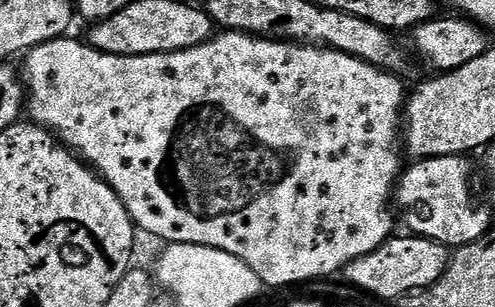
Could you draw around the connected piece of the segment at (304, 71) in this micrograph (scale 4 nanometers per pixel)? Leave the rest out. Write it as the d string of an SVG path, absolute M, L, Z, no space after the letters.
M220 31L218 34L206 40L201 46L193 46L184 52L158 52L148 56L118 56L117 54L105 54L101 50L92 48L90 43L79 40L64 38L45 42L41 46L30 49L26 53L27 61L21 64L21 79L25 85L25 108L30 119L34 123L44 127L48 132L54 132L80 160L86 162L98 175L103 177L103 181L119 195L121 202L126 206L131 221L135 223L136 229L140 233L148 232L151 236L163 240L167 244L196 244L197 246L209 246L217 250L225 250L233 254L233 258L241 258L253 274L257 274L260 285L271 288L283 288L286 284L303 284L306 280L319 280L322 276L331 276L334 272L342 273L348 264L352 264L357 258L365 254L377 251L386 240L392 239L391 216L387 213L387 204L392 203L395 195L395 185L398 184L401 173L404 171L405 163L399 157L401 152L401 125L405 120L405 91L398 75L385 72L382 68L374 68L371 64L359 60L356 56L350 56L344 52L338 52L326 46L316 46L314 44L300 44L298 42L288 42L286 40L266 40L264 36L251 36L247 32Z

